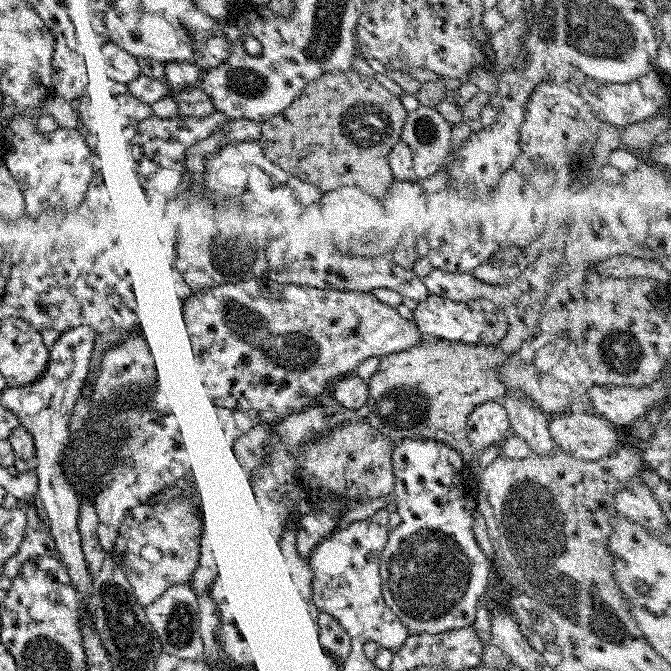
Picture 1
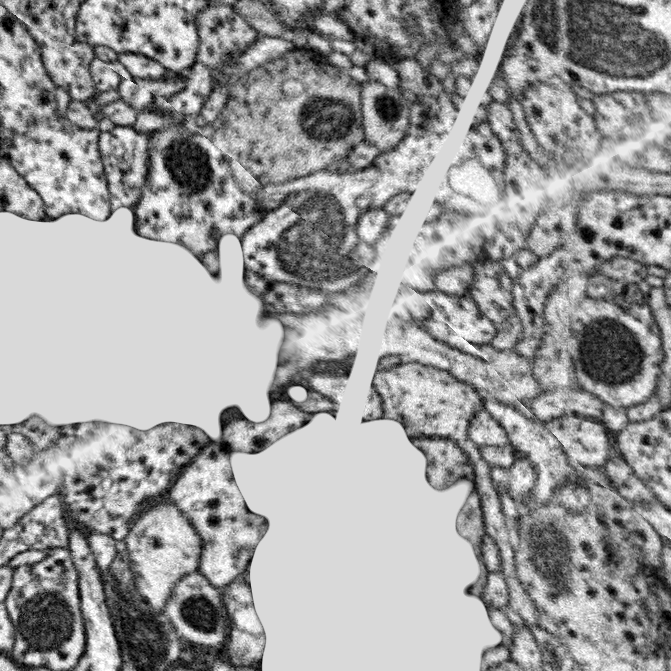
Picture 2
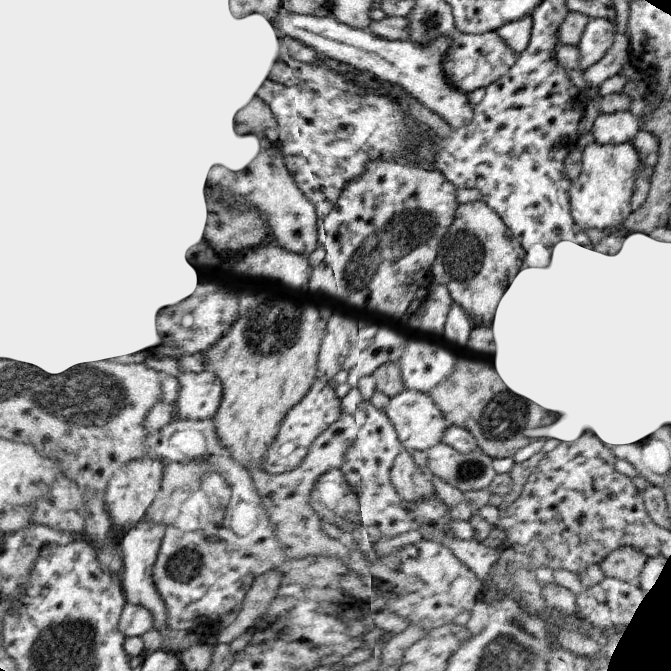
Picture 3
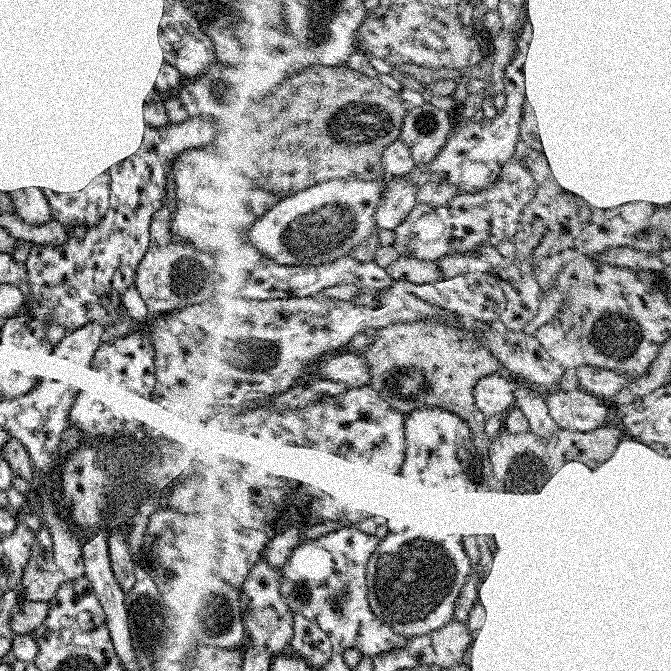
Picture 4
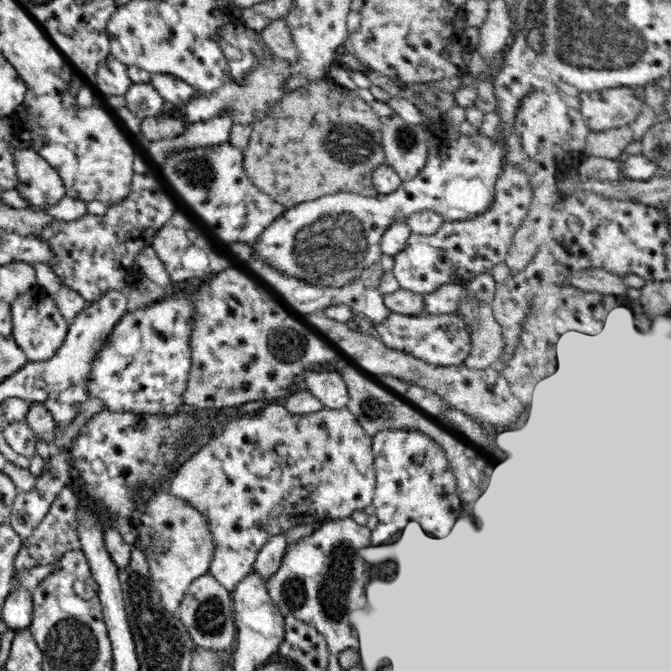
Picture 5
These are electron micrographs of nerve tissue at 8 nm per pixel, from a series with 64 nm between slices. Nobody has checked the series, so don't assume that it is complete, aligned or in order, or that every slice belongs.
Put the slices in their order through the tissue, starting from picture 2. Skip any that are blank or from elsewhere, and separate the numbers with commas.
2, 5, 4, 1, 3

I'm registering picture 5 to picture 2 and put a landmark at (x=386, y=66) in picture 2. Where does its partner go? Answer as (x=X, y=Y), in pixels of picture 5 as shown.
(x=400, y=97)

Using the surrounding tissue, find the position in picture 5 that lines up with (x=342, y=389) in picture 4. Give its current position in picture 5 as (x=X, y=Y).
(x=325, y=407)

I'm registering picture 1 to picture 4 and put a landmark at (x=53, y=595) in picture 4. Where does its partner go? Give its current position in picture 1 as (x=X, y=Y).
(x=24, y=572)

